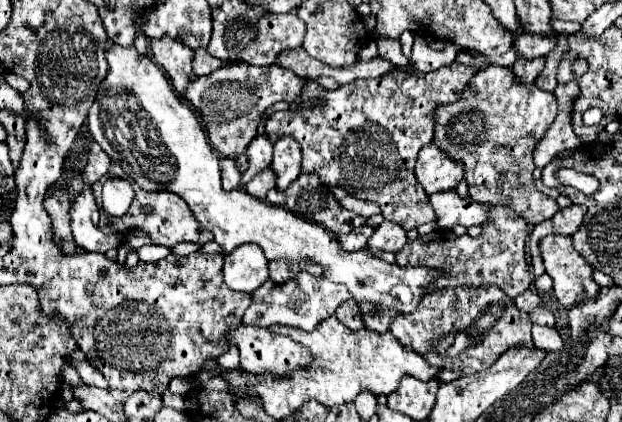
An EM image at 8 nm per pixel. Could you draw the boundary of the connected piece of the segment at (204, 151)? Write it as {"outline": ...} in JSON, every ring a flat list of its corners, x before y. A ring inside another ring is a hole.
{"outline":[[114,46,106,50,106,60,110,70,88,112,88,130,102,150,118,162,140,188,170,190,182,196,226,254,240,244,252,242,264,250,268,260,286,260,298,266,302,266,302,262,314,262,322,266,324,278,346,284,370,330,384,334,398,314,410,314,418,308,430,282,438,278,438,270,426,270,422,266,400,268,398,264,376,258,368,248,346,252,338,246,336,234,330,234,324,226,298,218,290,214,290,210,256,200,246,192,226,192,220,182,220,158,210,146,192,108,172,90,164,70,148,56,138,54,136,48]]}

